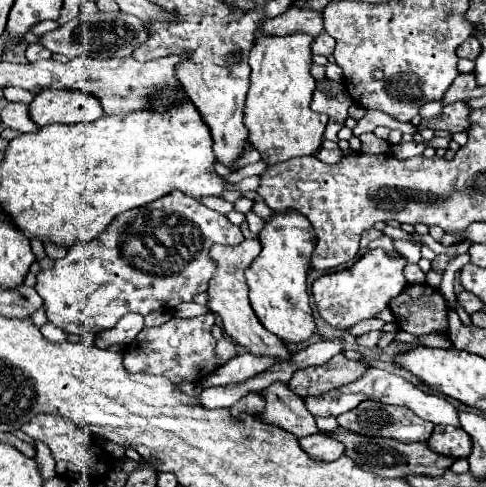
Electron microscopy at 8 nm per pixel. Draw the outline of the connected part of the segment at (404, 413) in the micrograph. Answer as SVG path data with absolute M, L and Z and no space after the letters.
M373 400L361 402L361 406L339 414L337 422L363 436L383 436L399 442L423 442L435 428L405 406L389 406Z

